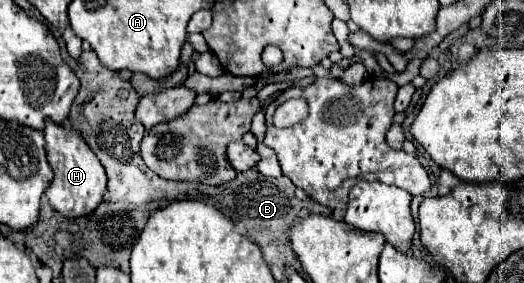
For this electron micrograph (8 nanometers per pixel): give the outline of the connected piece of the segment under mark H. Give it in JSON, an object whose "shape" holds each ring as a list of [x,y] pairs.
{"shape":[[[46,120],[44,138],[46,138],[48,164],[54,172],[54,180],[44,192],[50,206],[68,218],[88,216],[102,202],[102,192],[106,188],[104,166],[94,156],[90,146],[84,142],[80,132],[74,132],[74,128],[70,126],[62,126],[62,124],[54,124],[52,120]]]}

